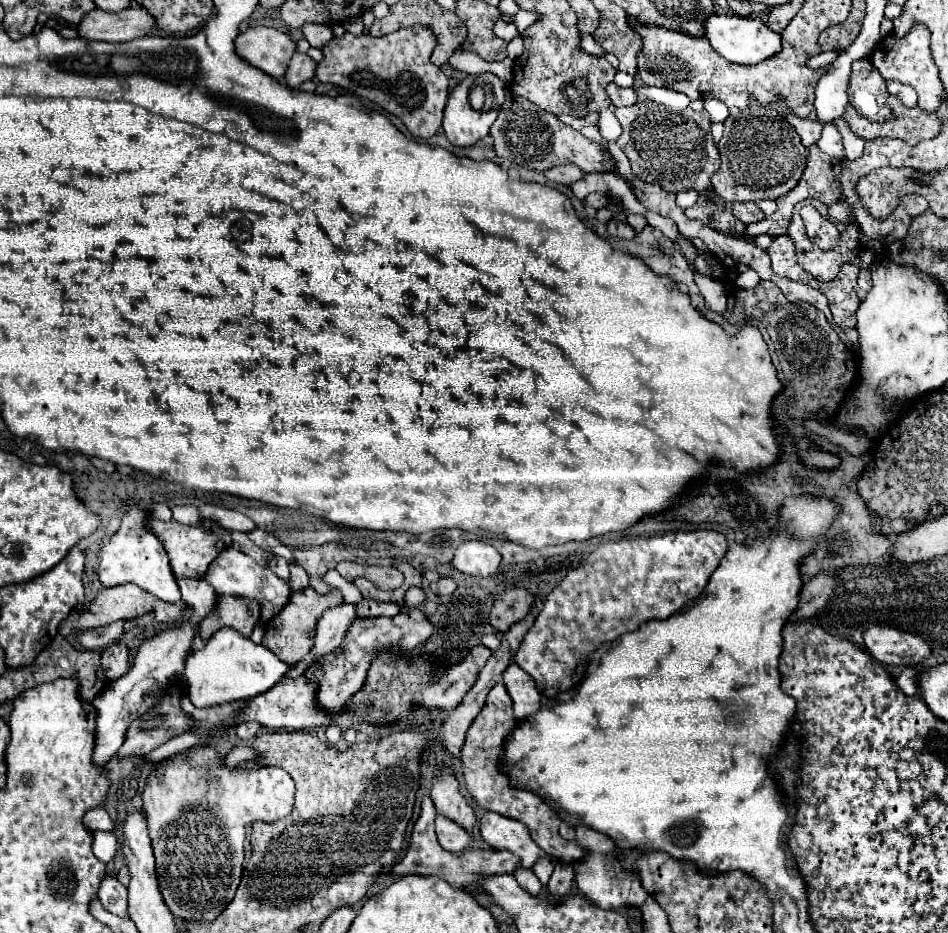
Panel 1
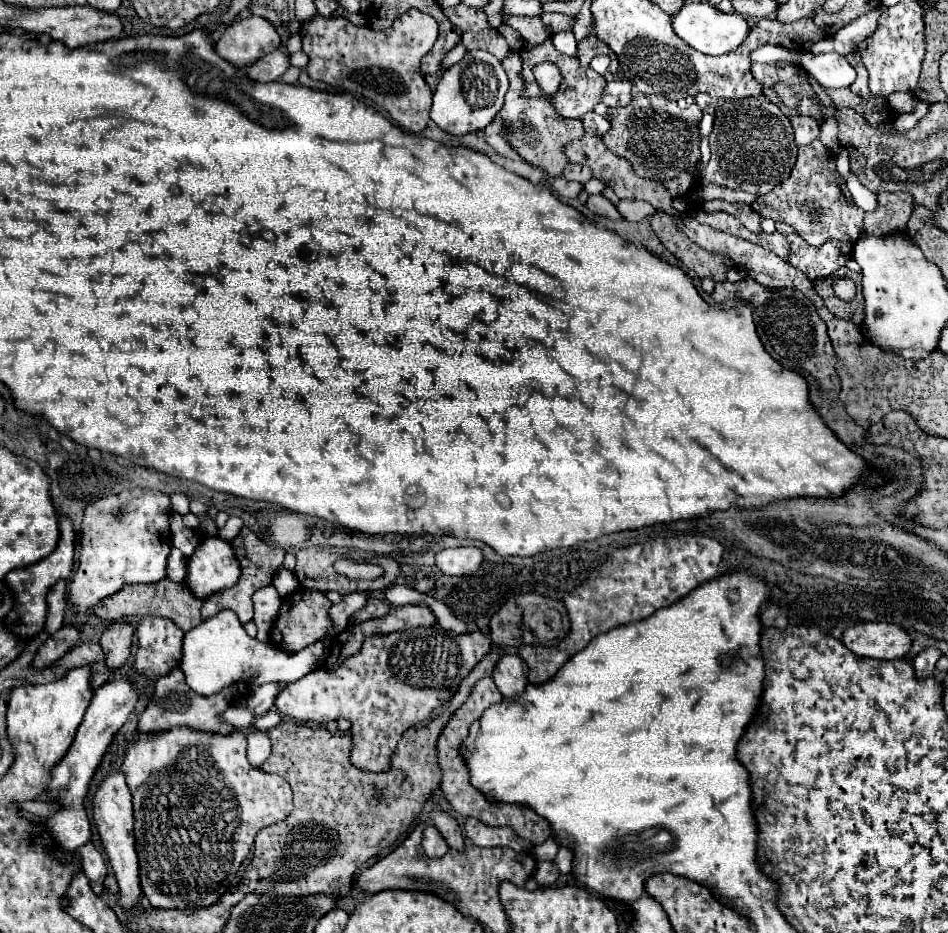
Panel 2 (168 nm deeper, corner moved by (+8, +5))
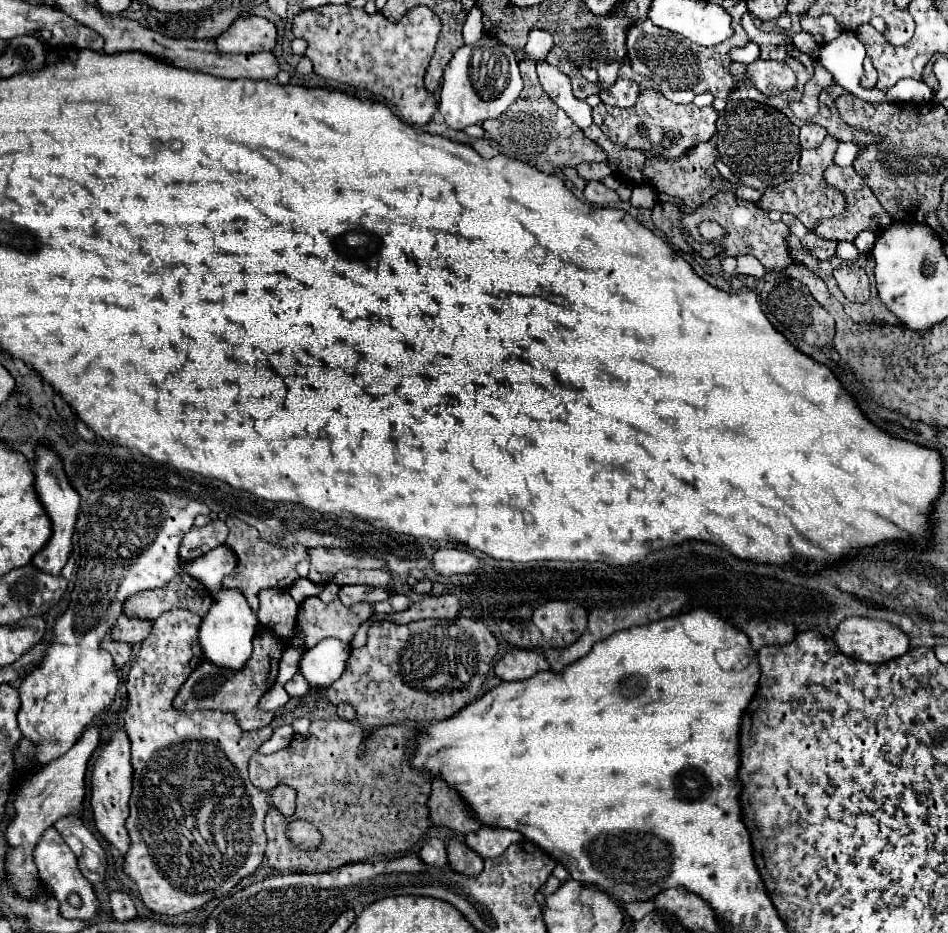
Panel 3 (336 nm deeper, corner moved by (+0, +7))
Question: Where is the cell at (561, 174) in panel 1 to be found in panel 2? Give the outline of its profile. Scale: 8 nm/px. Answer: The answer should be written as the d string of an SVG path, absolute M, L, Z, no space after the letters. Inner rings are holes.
M569 163L569 165L563 169L561 177L563 177L563 179L567 179L567 181L577 181L577 183L585 185L585 183L587 183L593 175L591 175L591 169L587 169L585 165L575 165L575 163Z

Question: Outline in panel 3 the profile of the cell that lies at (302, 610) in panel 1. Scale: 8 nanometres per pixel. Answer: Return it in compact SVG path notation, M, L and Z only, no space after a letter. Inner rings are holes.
M317 597L305 599L299 609L297 623L303 627L307 647L315 647L321 639L335 637L339 641L351 641L357 633L359 625L373 617L371 603L357 603L353 607L345 607L339 601L323 603Z

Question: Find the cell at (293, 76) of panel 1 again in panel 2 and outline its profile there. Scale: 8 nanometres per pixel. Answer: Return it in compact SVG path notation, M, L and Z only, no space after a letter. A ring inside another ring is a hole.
M277 49L275 53L271 55L265 55L261 57L261 61L253 63L251 67L243 67L241 71L251 77L253 81L265 81L265 83L271 83L271 81L279 81L281 75L291 67L289 63L289 57Z

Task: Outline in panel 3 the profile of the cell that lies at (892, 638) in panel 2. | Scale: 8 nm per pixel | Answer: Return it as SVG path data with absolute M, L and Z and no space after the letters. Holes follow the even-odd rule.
M851 617L841 621L833 635L833 641L843 655L847 657L853 655L855 659L865 663L885 663L889 659L901 657L909 649L909 639L899 627L881 619L863 619L863 617Z

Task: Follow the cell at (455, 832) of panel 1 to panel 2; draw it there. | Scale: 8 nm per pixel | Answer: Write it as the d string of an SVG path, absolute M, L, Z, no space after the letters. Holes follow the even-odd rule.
M433 825L425 827L423 831L423 849L429 857L443 857L449 851L447 841L441 837L441 833Z

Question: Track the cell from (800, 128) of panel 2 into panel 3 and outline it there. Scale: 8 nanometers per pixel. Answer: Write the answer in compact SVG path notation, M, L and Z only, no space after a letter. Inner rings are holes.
M807 123L801 127L801 135L799 135L799 141L801 141L801 147L803 149L815 149L821 145L821 141L825 139L827 131L821 127L821 125L813 125L813 123Z

